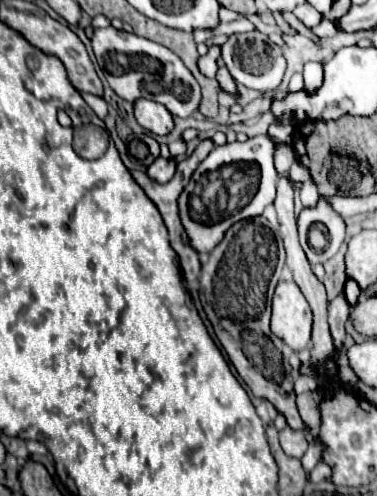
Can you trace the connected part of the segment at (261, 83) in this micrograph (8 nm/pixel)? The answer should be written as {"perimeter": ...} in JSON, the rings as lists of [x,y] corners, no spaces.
{"perimeter":[[[259,31],[243,33],[243,35],[231,35],[223,45],[221,45],[221,59],[225,61],[229,73],[237,83],[243,83],[249,89],[275,89],[279,87],[283,73],[285,73],[285,59],[281,53],[281,47],[269,41],[265,35]]]}

